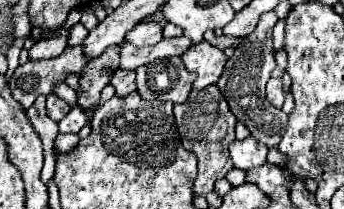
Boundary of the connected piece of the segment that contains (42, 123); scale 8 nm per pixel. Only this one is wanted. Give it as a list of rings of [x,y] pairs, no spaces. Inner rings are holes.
[[[40,95],[34,105],[26,111],[34,131],[38,133],[42,147],[44,147],[44,169],[42,169],[42,181],[48,183],[54,175],[56,167],[56,153],[54,153],[54,139],[58,135],[58,124],[50,119],[46,113],[46,97]]]

